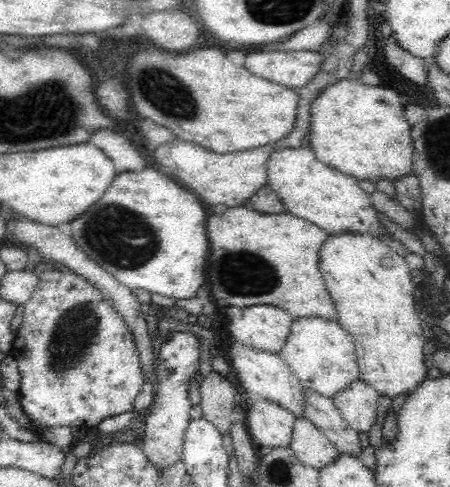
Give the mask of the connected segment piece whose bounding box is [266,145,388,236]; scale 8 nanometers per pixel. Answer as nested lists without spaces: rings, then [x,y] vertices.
[[[309,147],[274,149],[266,161],[266,174],[267,186],[282,199],[286,212],[314,223],[328,234],[352,231],[376,236],[380,231],[388,233],[376,217],[371,196],[360,188],[360,181],[320,162]]]

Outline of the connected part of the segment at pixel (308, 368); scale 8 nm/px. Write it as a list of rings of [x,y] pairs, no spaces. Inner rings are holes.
[[[318,316],[293,319],[279,357],[292,369],[304,389],[332,398],[360,376],[354,339],[338,321]]]

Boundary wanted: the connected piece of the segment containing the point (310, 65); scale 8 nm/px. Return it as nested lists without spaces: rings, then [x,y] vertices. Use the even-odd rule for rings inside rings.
[[[310,50],[298,53],[252,52],[246,56],[244,66],[256,76],[294,90],[307,84],[323,62],[320,55]]]

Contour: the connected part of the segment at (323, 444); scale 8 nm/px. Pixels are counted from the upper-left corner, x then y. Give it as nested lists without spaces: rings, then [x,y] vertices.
[[[303,416],[293,422],[289,447],[300,462],[318,470],[329,465],[339,453],[330,439]]]

